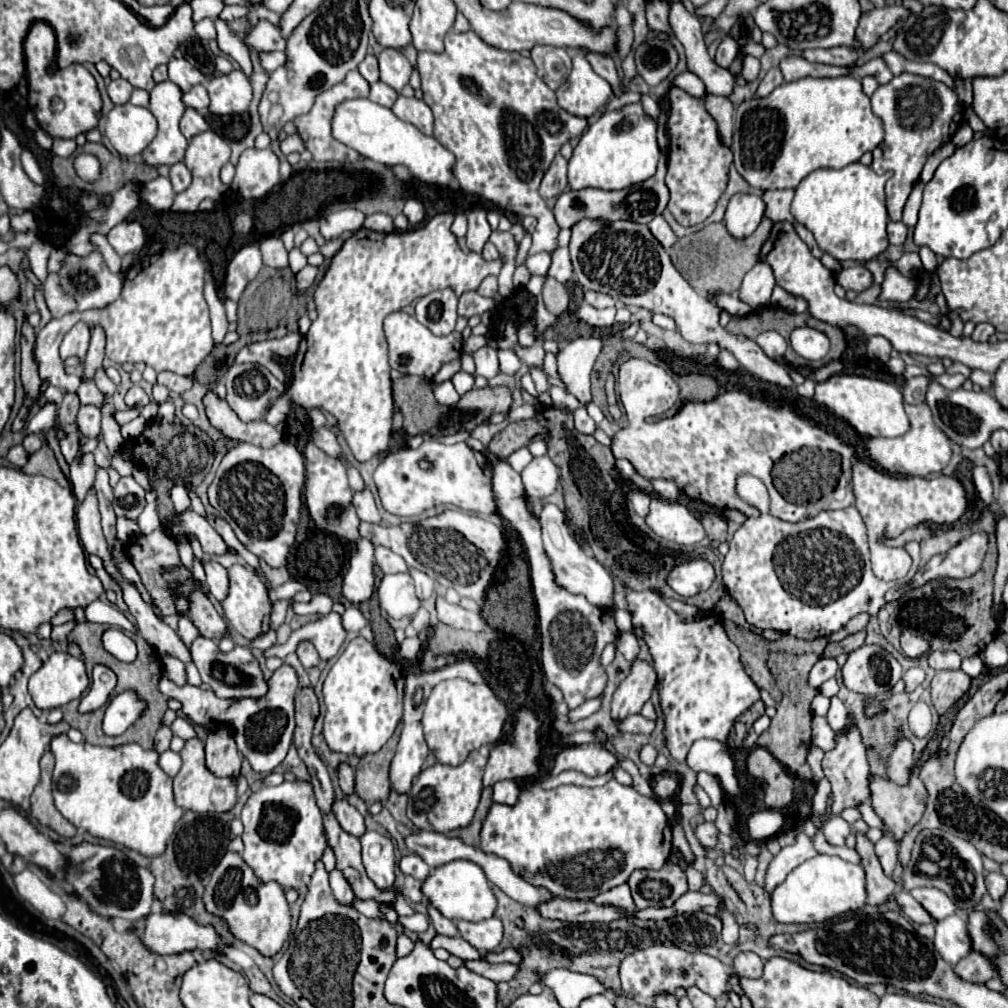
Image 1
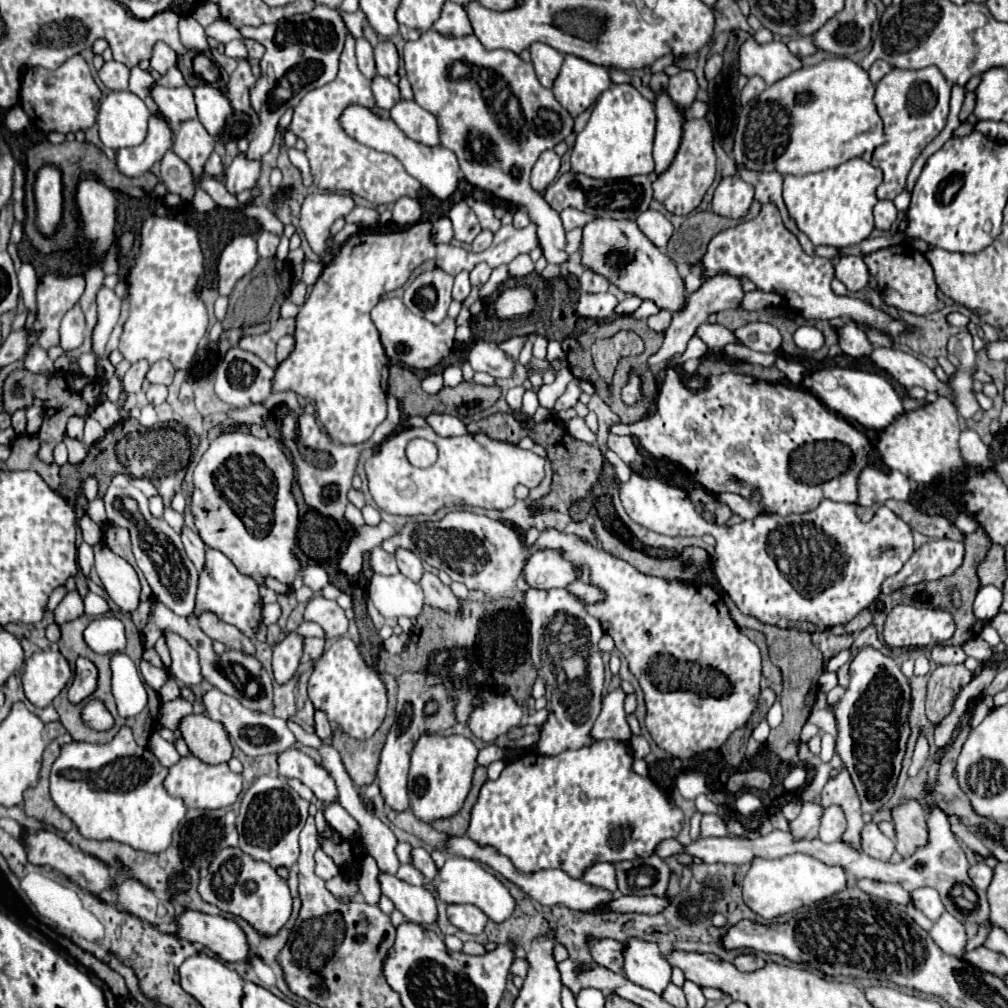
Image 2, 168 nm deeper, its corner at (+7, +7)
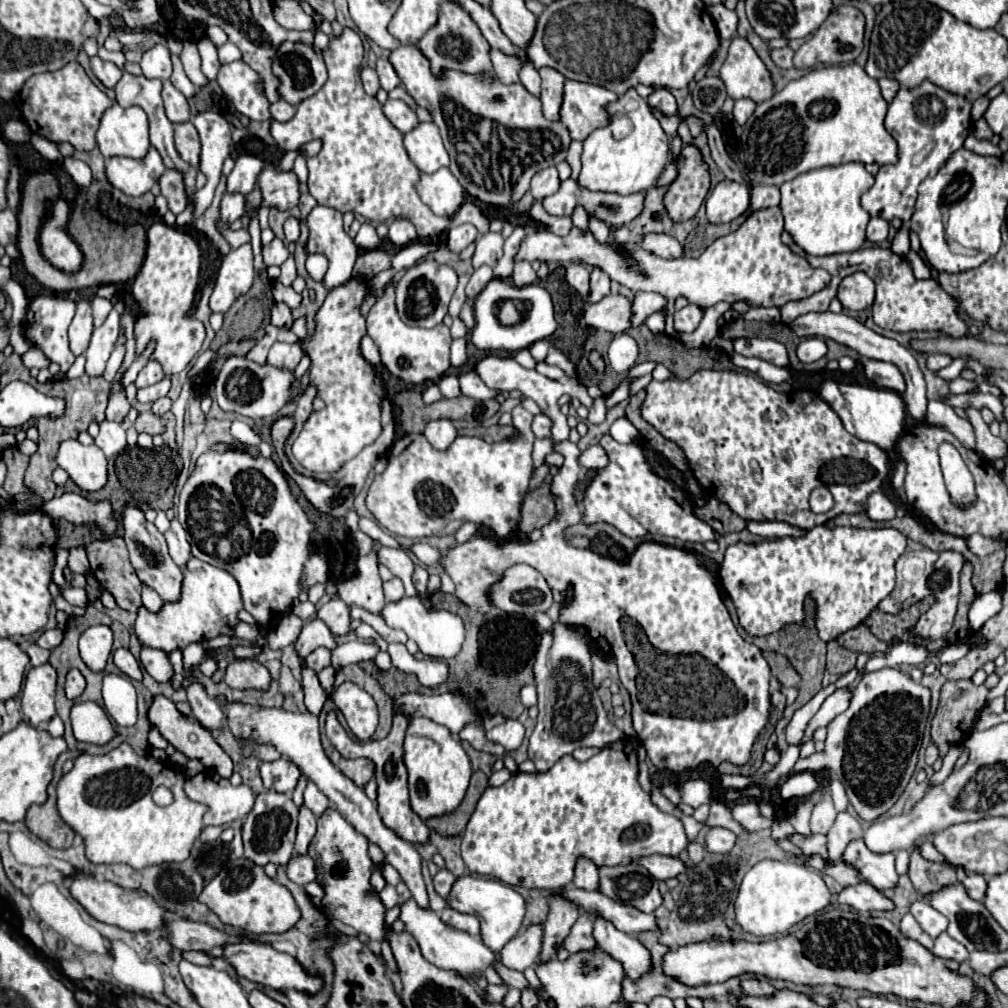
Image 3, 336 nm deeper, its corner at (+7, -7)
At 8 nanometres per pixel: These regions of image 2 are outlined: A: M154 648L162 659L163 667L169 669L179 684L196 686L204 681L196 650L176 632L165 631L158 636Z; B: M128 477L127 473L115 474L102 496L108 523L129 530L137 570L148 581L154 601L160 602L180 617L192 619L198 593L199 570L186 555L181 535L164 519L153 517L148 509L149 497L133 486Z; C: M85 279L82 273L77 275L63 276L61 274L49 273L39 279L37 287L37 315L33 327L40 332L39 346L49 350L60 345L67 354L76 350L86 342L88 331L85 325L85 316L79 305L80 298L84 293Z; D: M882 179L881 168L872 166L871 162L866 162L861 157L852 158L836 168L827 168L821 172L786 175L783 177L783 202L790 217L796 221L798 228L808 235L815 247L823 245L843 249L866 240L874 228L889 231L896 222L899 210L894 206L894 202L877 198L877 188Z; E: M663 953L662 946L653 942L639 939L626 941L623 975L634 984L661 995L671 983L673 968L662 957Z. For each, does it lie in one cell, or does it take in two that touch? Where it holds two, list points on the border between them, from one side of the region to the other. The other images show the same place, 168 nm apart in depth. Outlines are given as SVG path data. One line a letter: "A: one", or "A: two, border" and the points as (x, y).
A: two, border (163, 634), (164, 643), (170, 656), (169, 668)
B: one
C: two, border (78, 303), (61, 318), (58, 326), (59, 344)
D: two, border (879, 201), (872, 209), (875, 227)
E: one

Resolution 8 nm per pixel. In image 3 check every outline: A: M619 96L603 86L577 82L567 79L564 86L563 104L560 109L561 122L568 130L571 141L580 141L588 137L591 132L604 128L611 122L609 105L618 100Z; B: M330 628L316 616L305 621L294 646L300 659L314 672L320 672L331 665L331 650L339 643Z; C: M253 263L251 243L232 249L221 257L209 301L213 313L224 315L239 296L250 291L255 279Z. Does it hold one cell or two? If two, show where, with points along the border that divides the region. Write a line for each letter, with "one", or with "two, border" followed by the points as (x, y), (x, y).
A: one
B: two, border (330, 651), (327, 647), (319, 645), (304, 658)
C: one

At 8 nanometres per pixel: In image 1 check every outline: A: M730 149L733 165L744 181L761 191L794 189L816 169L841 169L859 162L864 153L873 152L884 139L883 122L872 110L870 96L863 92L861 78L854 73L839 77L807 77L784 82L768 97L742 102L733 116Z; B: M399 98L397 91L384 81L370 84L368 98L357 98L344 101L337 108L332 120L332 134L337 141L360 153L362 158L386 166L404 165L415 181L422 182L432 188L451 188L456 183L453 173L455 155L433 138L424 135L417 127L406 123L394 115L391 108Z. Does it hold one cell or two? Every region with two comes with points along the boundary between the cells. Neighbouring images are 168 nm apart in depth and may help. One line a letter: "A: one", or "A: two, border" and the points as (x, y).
A: one
B: two, border (368, 99), (379, 104), (390, 108)

